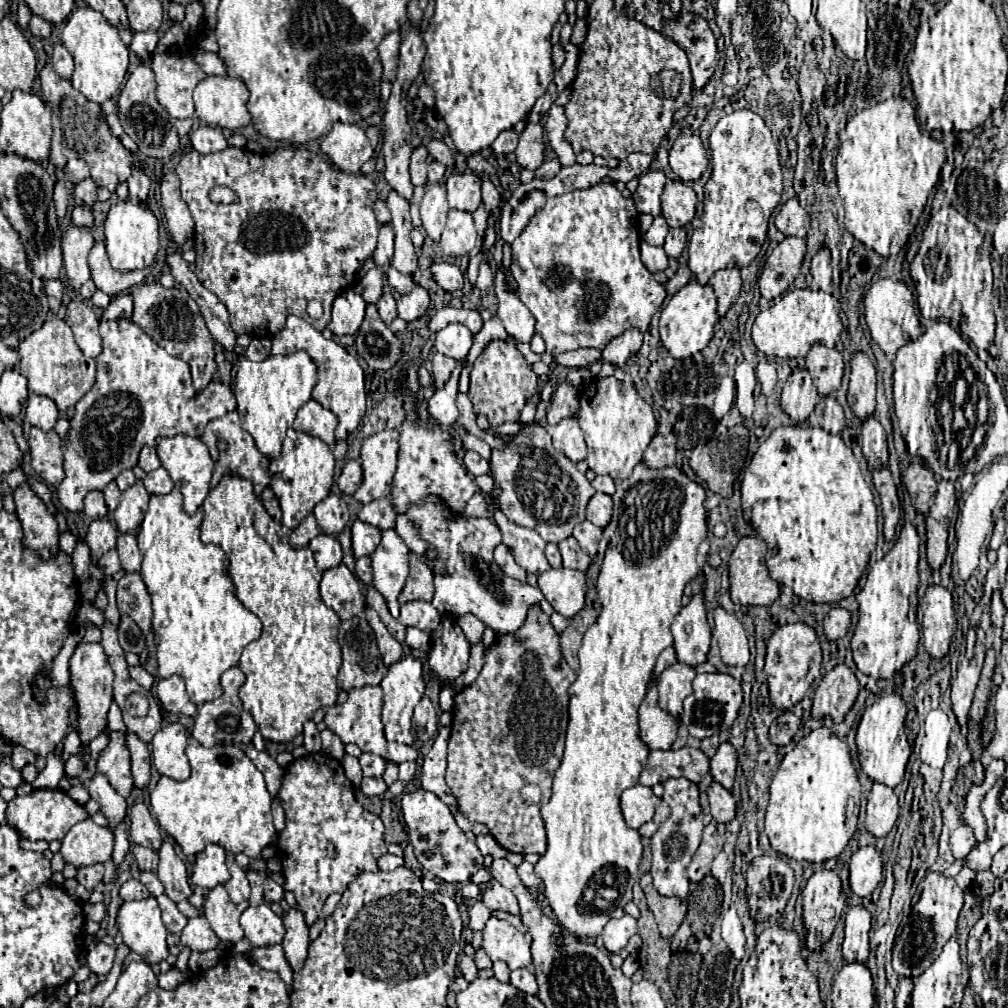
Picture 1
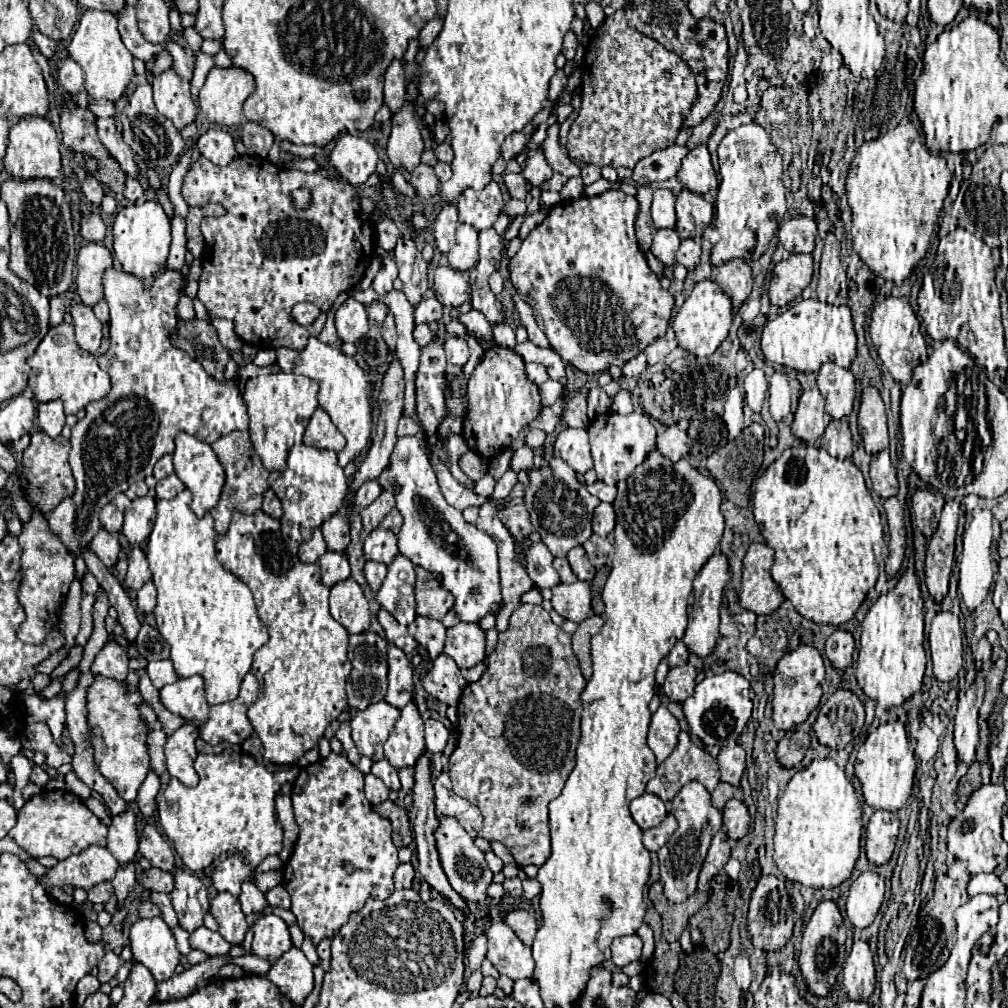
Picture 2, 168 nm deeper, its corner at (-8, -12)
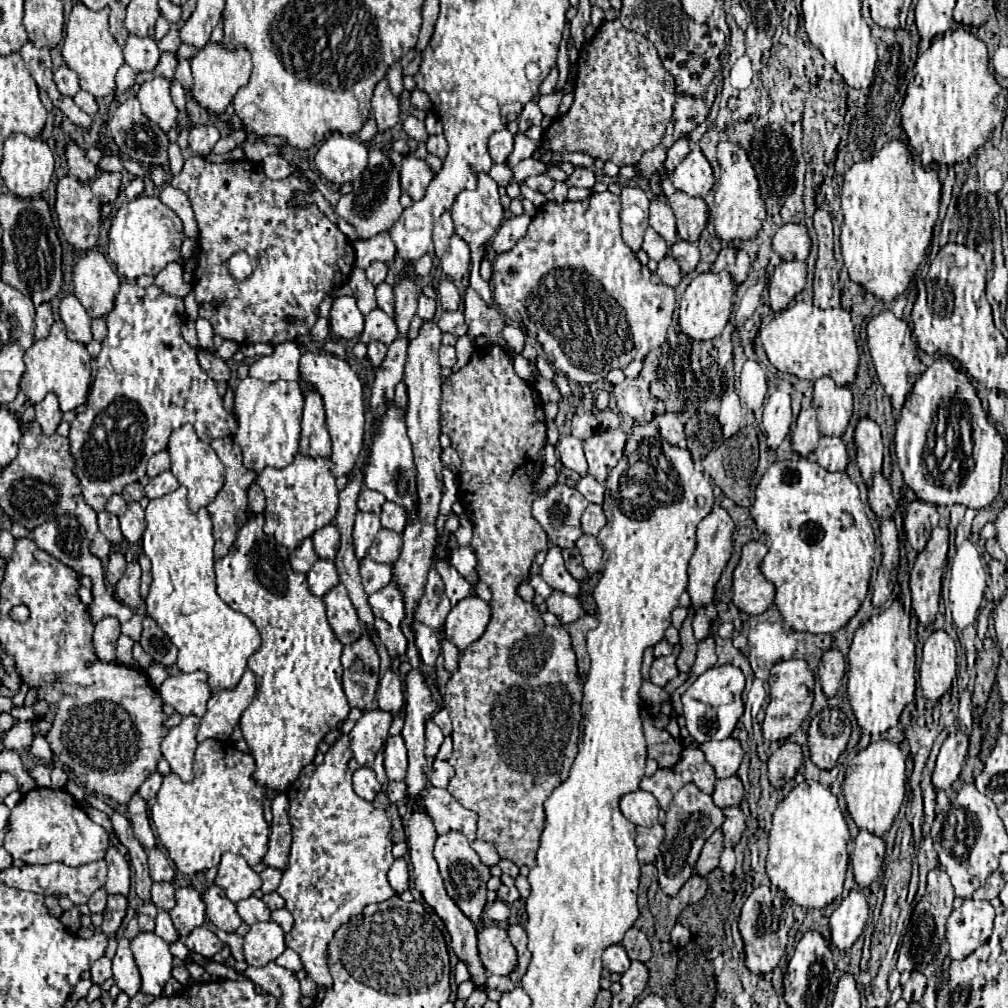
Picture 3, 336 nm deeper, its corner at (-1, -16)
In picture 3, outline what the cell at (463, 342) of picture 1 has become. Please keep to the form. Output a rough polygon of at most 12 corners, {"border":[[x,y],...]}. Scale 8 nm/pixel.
{"border":[[453,346],[439,348],[439,364],[451,368],[457,362]]}

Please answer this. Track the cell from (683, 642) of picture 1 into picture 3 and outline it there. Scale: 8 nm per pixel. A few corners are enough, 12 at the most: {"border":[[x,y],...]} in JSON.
{"border":[[715,498],[697,526],[689,562],[691,604],[713,602],[731,556],[733,520]]}

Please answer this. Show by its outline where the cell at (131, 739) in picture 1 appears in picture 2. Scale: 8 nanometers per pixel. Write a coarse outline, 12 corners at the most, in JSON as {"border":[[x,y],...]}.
{"border":[[150,770],[140,786],[138,808],[154,816],[160,778]]}

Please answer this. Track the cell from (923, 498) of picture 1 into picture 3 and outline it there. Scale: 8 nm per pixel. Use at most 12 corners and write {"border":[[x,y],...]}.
{"border":[[915,500],[907,506],[905,534],[921,552],[939,524],[935,506]]}

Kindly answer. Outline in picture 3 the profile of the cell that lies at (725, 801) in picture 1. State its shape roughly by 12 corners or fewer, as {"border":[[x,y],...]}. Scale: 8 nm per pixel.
{"border":[[729,806],[721,830],[725,848],[733,848],[745,832],[745,814]]}

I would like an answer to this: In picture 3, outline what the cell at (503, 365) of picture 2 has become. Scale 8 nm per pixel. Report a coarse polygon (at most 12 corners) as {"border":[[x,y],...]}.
{"border":[[481,346],[443,380],[491,620],[459,660],[449,794],[535,866],[577,756],[569,632],[517,594],[543,402]]}

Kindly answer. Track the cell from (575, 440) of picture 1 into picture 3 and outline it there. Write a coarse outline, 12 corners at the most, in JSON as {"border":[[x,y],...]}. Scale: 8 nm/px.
{"border":[[571,434],[559,438],[555,450],[563,466],[587,474],[583,440]]}

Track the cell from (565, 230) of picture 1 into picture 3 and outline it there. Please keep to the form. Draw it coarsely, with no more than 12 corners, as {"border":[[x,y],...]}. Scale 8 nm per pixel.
{"border":[[619,196],[545,202],[493,300],[555,370],[605,380],[667,340],[673,288]]}

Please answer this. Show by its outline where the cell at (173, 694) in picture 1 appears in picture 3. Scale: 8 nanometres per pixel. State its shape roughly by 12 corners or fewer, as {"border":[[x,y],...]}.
{"border":[[207,674],[169,676],[159,694],[181,716],[203,716]]}

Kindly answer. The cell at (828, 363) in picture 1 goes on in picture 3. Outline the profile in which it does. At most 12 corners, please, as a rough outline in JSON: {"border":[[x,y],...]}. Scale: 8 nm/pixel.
{"border":[[815,380],[821,432],[843,436],[853,414],[851,390]]}

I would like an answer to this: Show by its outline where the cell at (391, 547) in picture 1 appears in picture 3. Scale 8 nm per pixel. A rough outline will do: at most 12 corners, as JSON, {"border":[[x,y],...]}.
{"border":[[395,580],[371,594],[375,618],[395,628],[405,618]]}

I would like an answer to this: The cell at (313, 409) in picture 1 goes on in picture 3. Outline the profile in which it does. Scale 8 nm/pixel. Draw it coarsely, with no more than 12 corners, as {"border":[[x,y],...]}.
{"border":[[321,394],[305,396],[299,452],[331,454]]}

